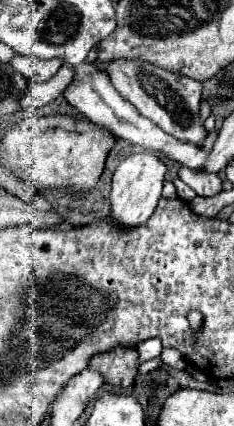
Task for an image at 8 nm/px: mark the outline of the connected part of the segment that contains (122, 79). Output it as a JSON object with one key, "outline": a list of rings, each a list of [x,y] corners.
{"outline":[[[119,58],[119,62],[109,62],[103,68],[109,74],[115,90],[145,118],[153,120],[163,132],[175,134],[175,138],[187,142],[201,142],[207,136],[207,130],[199,122],[199,92],[203,88],[201,82],[183,74],[159,70],[159,66],[151,66],[151,62],[139,62],[139,58],[135,58],[135,62]]]}

